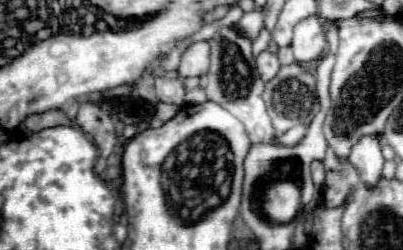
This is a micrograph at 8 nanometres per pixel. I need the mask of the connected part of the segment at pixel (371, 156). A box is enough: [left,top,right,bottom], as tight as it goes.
[349,141,385,187]

